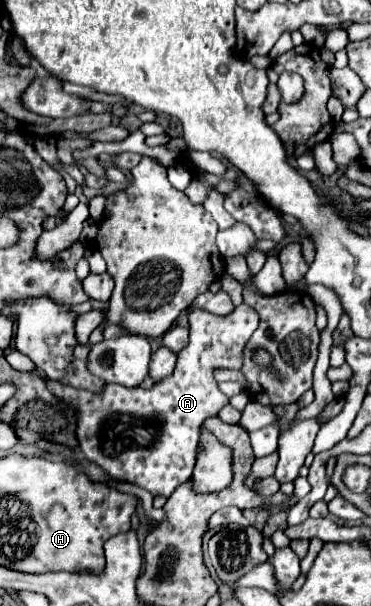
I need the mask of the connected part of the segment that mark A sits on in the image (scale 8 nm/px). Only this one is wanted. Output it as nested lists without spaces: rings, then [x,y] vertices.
[[[238,305],[230,315],[212,315],[204,309],[196,309],[196,307],[188,307],[188,323],[190,323],[190,343],[178,353],[178,361],[176,361],[176,367],[174,367],[174,373],[164,377],[162,381],[158,381],[152,389],[142,389],[142,387],[134,387],[134,389],[128,389],[124,385],[108,385],[102,393],[88,393],[88,391],[76,391],[74,387],[62,387],[62,383],[56,383],[52,379],[48,379],[48,383],[52,383],[52,391],[56,391],[58,395],[64,395],[64,399],[72,399],[72,403],[76,403],[76,411],[80,411],[80,427],[78,427],[78,435],[80,435],[80,449],[84,453],[84,457],[88,461],[94,461],[96,465],[100,465],[104,471],[108,471],[114,479],[122,479],[122,481],[128,481],[128,483],[136,483],[140,485],[142,489],[146,489],[148,493],[152,493],[154,497],[156,495],[162,495],[162,497],[170,497],[172,491],[186,483],[190,477],[192,477],[192,469],[194,469],[194,463],[196,463],[196,447],[198,447],[198,427],[208,419],[208,417],[216,417],[218,411],[228,405],[228,397],[218,389],[218,383],[214,379],[214,371],[216,369],[242,369],[242,353],[244,353],[244,347],[250,339],[250,335],[256,331],[258,327],[258,315],[256,311],[252,311],[252,307],[244,307]]]

